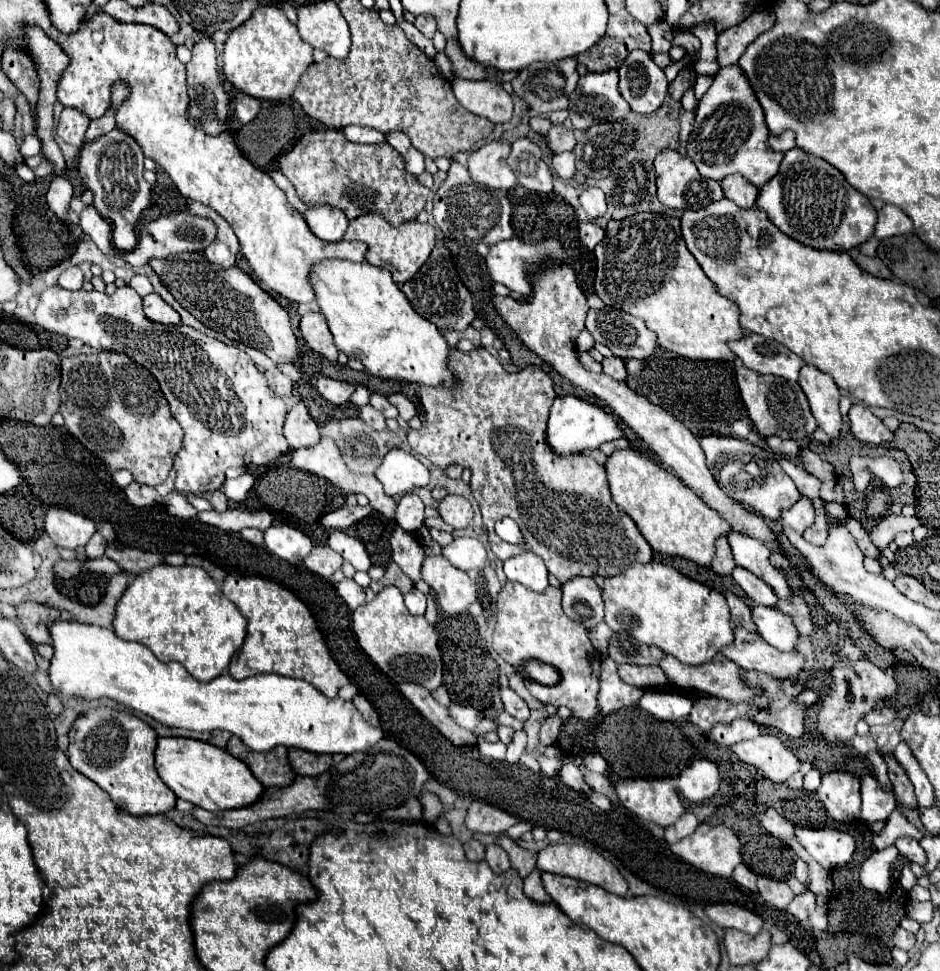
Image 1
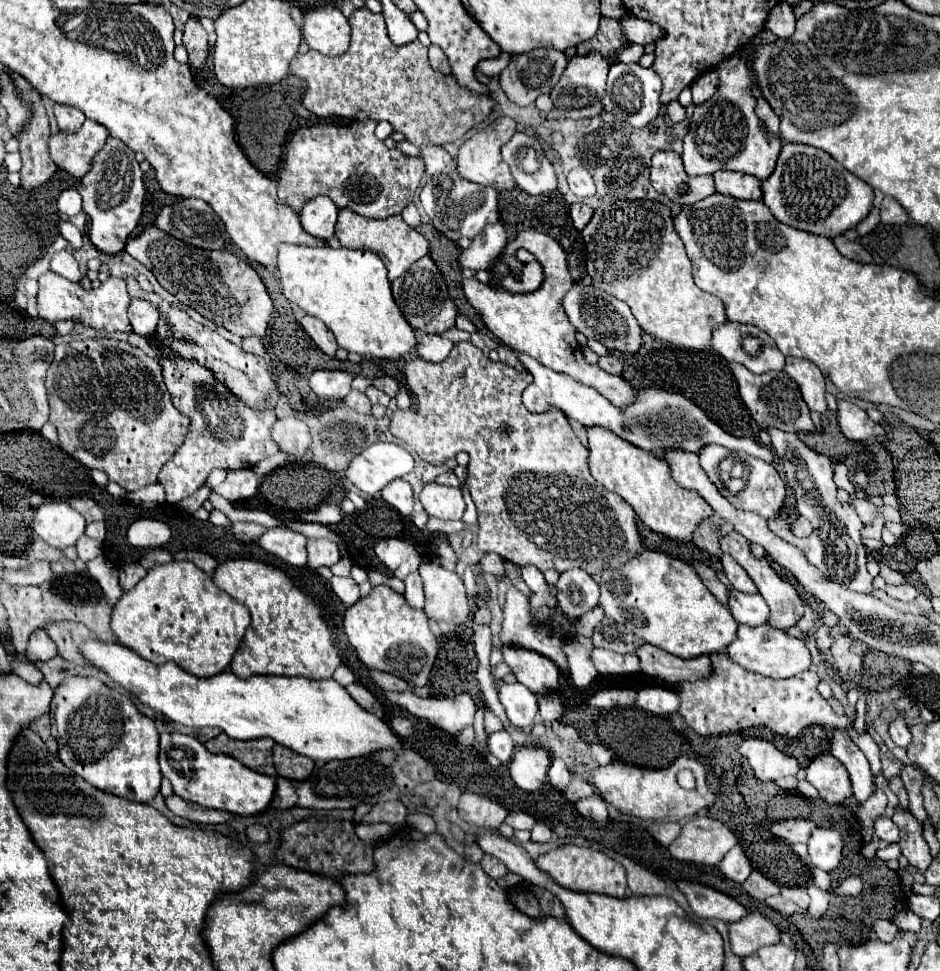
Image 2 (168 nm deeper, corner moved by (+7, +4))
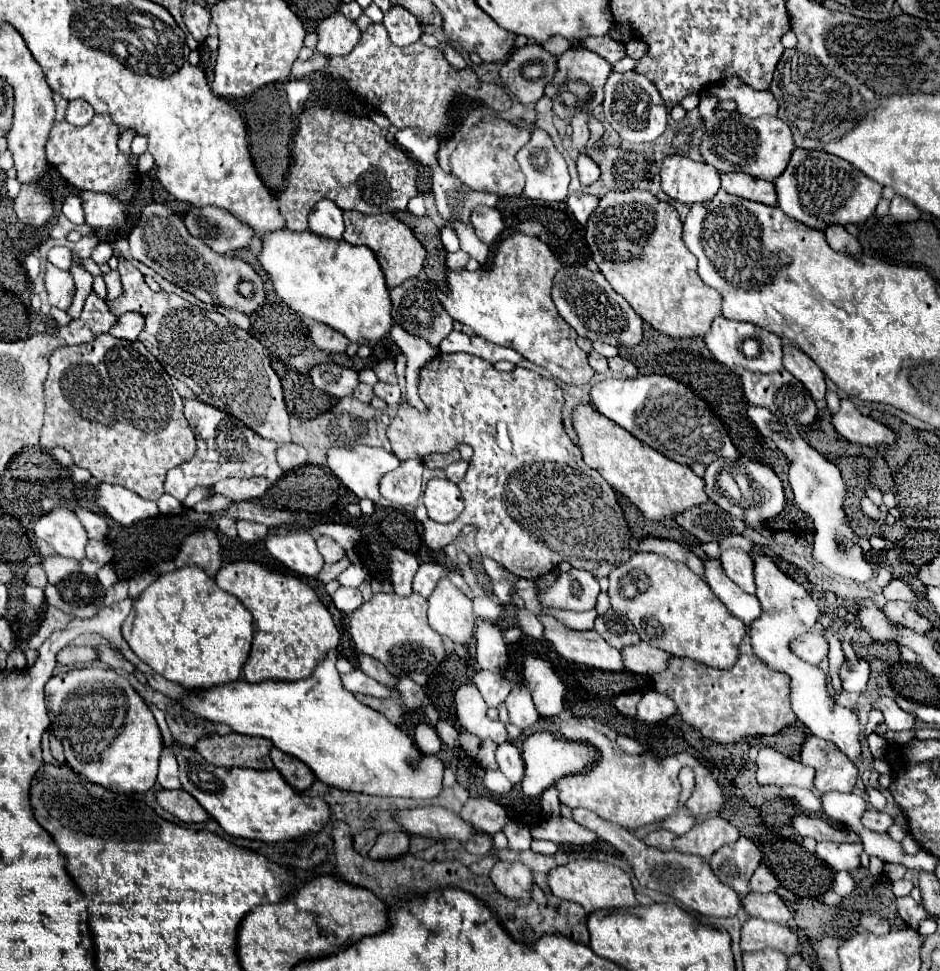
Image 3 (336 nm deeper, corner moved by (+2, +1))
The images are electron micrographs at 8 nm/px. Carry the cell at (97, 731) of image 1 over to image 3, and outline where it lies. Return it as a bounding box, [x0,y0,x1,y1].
[45,669,163,793]

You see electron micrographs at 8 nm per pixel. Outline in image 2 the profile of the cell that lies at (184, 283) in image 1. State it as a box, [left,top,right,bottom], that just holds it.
[124,224,272,336]

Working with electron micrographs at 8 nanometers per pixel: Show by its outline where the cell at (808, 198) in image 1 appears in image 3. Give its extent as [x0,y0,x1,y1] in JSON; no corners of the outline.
[773,149,883,231]

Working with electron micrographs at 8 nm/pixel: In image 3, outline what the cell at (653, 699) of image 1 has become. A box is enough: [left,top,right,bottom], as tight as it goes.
[637,690,677,723]

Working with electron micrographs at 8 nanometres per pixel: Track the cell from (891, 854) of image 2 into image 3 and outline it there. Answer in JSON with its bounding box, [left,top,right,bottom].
[816,843,863,871]

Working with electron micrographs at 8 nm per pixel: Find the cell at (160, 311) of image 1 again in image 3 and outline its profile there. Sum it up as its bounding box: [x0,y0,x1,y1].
[109,311,143,341]

